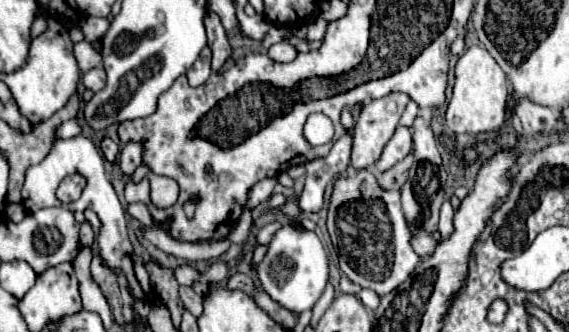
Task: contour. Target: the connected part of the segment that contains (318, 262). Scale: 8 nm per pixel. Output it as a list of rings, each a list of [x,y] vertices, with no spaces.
[[[286,223],[272,235],[264,259],[256,265],[256,277],[274,301],[294,313],[302,313],[314,307],[328,283],[328,255],[314,231]]]

